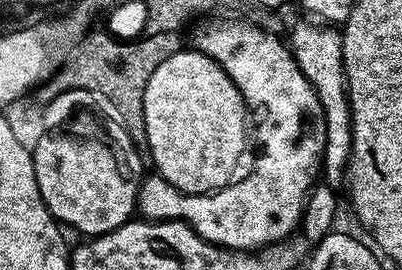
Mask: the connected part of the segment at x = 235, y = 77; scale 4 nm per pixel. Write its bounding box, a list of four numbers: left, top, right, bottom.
[137,19,326,251]

